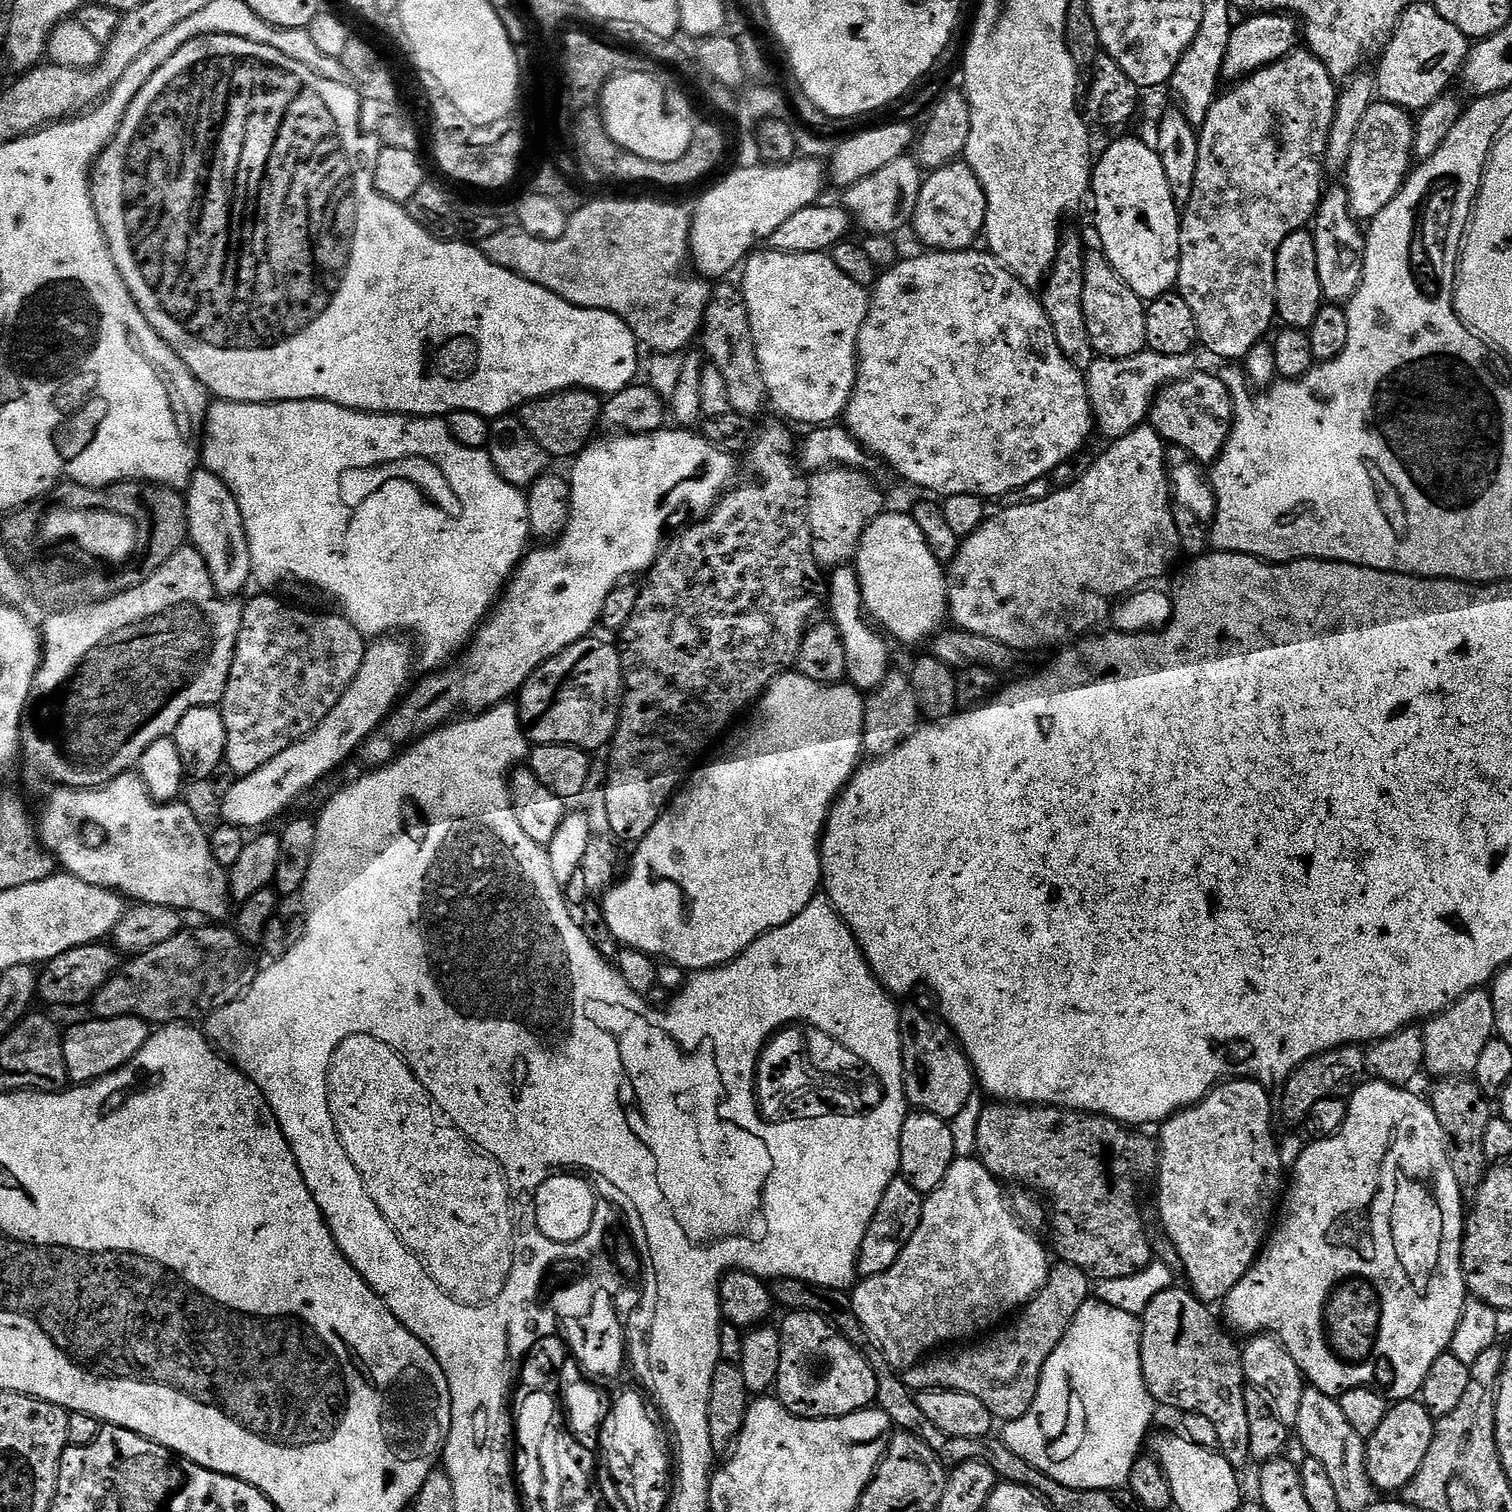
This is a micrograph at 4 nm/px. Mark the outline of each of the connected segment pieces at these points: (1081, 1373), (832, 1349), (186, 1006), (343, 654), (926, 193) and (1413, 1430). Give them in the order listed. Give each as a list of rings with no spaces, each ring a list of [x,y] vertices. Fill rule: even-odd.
[[[1089,1298],[1082,1306],[1082,1310],[1076,1315],[1076,1321],[1068,1327],[1068,1331],[1063,1333],[1055,1341],[1052,1353],[1048,1356],[1046,1366],[1042,1370],[1042,1378],[1038,1386],[1038,1394],[1030,1406],[1030,1410],[1022,1418],[1009,1420],[1003,1425],[1004,1444],[1017,1456],[1025,1465],[1031,1466],[1040,1472],[1044,1472],[1054,1482],[1061,1483],[1062,1486],[1077,1488],[1082,1491],[1102,1490],[1103,1488],[1123,1489],[1132,1477],[1132,1467],[1136,1461],[1141,1459],[1140,1447],[1145,1447],[1149,1439],[1150,1431],[1148,1427],[1152,1424],[1152,1415],[1158,1411],[1158,1405],[1148,1392],[1148,1387],[1142,1374],[1142,1358],[1140,1357],[1140,1329],[1141,1321],[1135,1315],[1127,1313],[1125,1310],[1115,1309],[1114,1306],[1099,1302],[1096,1298]]]
[[[788,1312],[779,1325],[782,1338],[782,1362],[774,1385],[775,1395],[802,1420],[829,1420],[873,1407],[876,1400],[876,1376],[863,1351],[856,1347],[825,1317],[813,1312]]]
[[[208,926],[179,932],[170,942],[154,946],[127,961],[122,973],[96,993],[91,1001],[95,1015],[102,1020],[136,1016],[152,1026],[200,1022],[212,1012],[231,1006],[249,992],[261,965],[251,947],[241,940],[239,931],[231,927]]]
[[[276,596],[254,597],[249,602],[248,609],[245,607],[242,612],[240,635],[236,637],[236,657],[232,663],[232,673],[228,679],[228,689],[222,701],[224,725],[226,726],[226,750],[224,754],[227,767],[232,767],[236,771],[235,775],[237,777],[249,776],[250,774],[254,774],[254,770],[266,766],[266,762],[270,762],[270,758],[282,754],[282,750],[286,750],[294,742],[298,742],[302,738],[309,736],[320,725],[322,718],[326,718],[326,714],[330,714],[330,710],[334,710],[334,706],[338,706],[342,694],[346,694],[346,690],[354,682],[354,678],[362,666],[362,658],[365,651],[365,637],[361,636],[358,629],[343,614],[331,616],[328,612],[307,612],[304,608],[291,608],[286,601],[279,600]]]
[[[953,162],[935,169],[923,181],[916,203],[914,229],[916,236],[928,250],[963,252],[971,249],[976,239],[981,239],[986,218],[986,194],[976,175],[964,162]]]
[[[1413,1398],[1393,1403],[1386,1418],[1382,1418],[1382,1426],[1366,1440],[1368,1477],[1373,1488],[1381,1493],[1388,1492],[1384,1494],[1396,1494],[1407,1488],[1423,1465],[1435,1436],[1436,1420],[1423,1402]]]

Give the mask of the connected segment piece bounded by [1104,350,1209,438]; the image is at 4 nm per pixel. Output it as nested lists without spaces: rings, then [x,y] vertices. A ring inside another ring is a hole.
[[[1145,350],[1136,356],[1129,356],[1127,360],[1119,361],[1120,373],[1112,380],[1112,392],[1116,395],[1116,404],[1120,409],[1116,412],[1117,417],[1108,416],[1105,418],[1105,430],[1112,435],[1112,438],[1116,438],[1125,430],[1141,427],[1149,419],[1162,390],[1179,380],[1188,379],[1197,369],[1204,370],[1209,367],[1207,365],[1209,357],[1204,356],[1196,357],[1196,354],[1171,356]]]

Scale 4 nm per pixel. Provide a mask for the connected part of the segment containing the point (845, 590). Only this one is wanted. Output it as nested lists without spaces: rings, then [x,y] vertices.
[[[845,566],[835,569],[831,576],[833,616],[831,619],[844,638],[846,666],[848,667],[847,679],[850,681],[851,687],[857,690],[865,690],[864,688],[875,690],[884,683],[890,671],[890,665],[888,665],[889,641],[866,619],[864,599],[860,593],[860,581],[855,571],[851,567]]]

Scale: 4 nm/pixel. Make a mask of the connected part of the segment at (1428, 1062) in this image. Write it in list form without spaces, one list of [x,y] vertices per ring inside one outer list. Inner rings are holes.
[[[1477,990],[1468,992],[1458,1002],[1454,1002],[1445,1012],[1439,1016],[1431,1017],[1423,1025],[1424,1034],[1424,1068],[1433,1072],[1436,1078],[1456,1078],[1461,1074],[1475,1073],[1478,1066],[1478,1058],[1482,1058],[1482,1050],[1494,1038],[1496,1032],[1496,1011],[1491,995],[1487,991]]]

